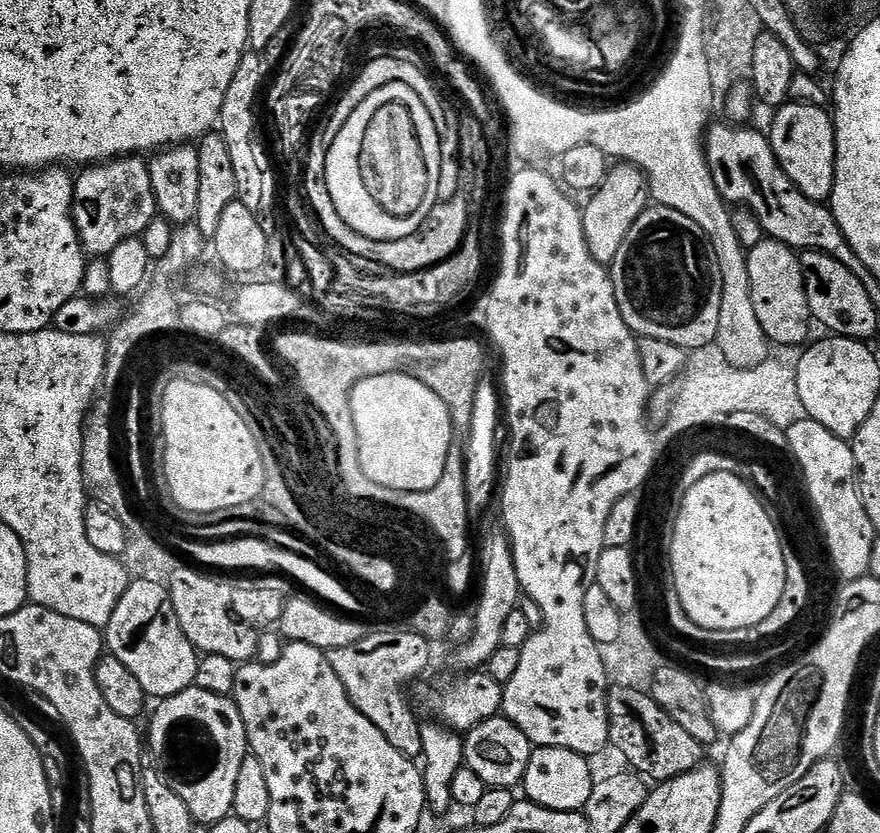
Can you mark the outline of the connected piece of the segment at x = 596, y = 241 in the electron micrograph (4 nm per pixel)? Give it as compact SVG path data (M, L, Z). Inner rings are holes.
M617 163L609 167L605 179L587 199L588 205L582 208L586 246L599 264L610 266L614 258L618 258L618 250L622 242L626 242L630 226L634 226L634 222L638 222L638 218L650 206L648 177L634 164Z

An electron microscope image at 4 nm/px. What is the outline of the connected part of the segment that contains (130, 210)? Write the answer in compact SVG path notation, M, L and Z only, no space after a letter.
M139 155L122 156L103 164L88 166L81 176L75 177L72 186L72 221L76 224L76 233L80 236L80 245L92 258L106 258L122 242L135 236L143 237L146 226L157 219L154 186L150 182L149 161Z

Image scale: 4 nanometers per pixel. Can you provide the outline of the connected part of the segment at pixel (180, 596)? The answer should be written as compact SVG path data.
M176 566L166 583L174 606L174 614L178 614L178 622L186 638L190 638L197 653L222 654L222 658L230 658L237 662L251 661L255 657L252 655L260 648L260 639L263 638L264 631L271 624L272 627L279 625L286 593L276 584L243 584L240 580L227 580L224 577L227 575L224 574L209 574L207 571L192 568Z

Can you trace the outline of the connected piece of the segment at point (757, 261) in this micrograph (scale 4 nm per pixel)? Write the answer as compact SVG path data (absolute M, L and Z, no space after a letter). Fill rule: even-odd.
M760 238L753 248L751 245L747 249L747 253L750 298L754 298L754 314L758 322L762 322L762 330L773 345L803 345L809 339L808 324L811 325L813 319L797 249L787 248L782 242L771 238Z

